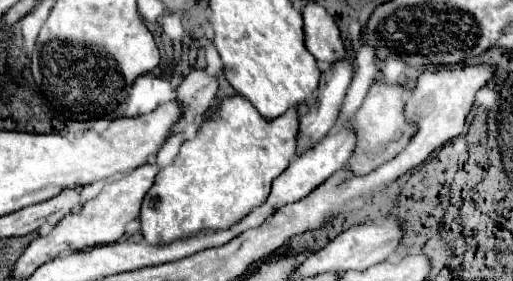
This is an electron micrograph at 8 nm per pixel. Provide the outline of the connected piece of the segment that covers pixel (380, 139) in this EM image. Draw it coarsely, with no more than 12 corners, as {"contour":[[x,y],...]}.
{"contour":[[371,84],[347,120],[355,152],[345,164],[363,176],[395,158],[415,124],[405,88]]}

